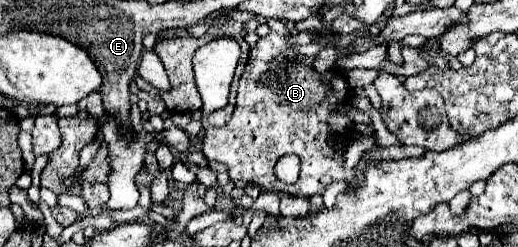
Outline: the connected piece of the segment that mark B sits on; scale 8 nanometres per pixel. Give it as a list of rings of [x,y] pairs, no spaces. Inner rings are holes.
[[[269,19],[267,25],[271,33],[259,39],[259,43],[251,49],[247,67],[239,79],[239,91],[237,91],[237,103],[235,103],[233,117],[223,127],[209,127],[211,131],[207,133],[207,139],[203,139],[203,155],[207,157],[207,161],[223,163],[233,181],[243,179],[247,183],[257,183],[263,191],[285,191],[297,197],[311,197],[317,193],[321,195],[329,183],[339,181],[339,179],[347,179],[353,187],[359,187],[363,183],[365,167],[363,171],[343,167],[343,155],[351,141],[343,135],[333,133],[327,125],[327,117],[337,111],[337,105],[341,103],[341,99],[349,97],[351,89],[347,81],[341,79],[337,71],[317,73],[313,67],[305,67],[297,63],[297,53],[287,43],[289,31],[285,29],[283,21]],[[287,153],[295,153],[301,159],[301,175],[295,185],[281,183],[273,173],[277,159]]]

